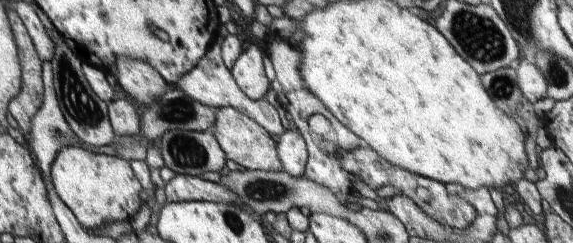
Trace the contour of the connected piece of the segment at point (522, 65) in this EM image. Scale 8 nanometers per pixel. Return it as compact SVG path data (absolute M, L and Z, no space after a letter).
M520 57L514 66L516 67L518 85L527 101L536 103L536 101L547 97L547 81L534 62Z

